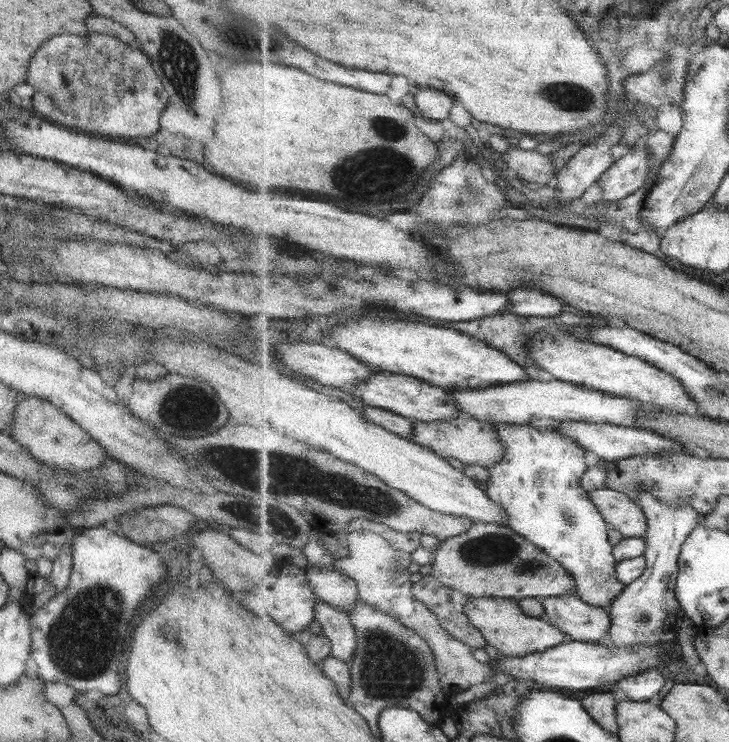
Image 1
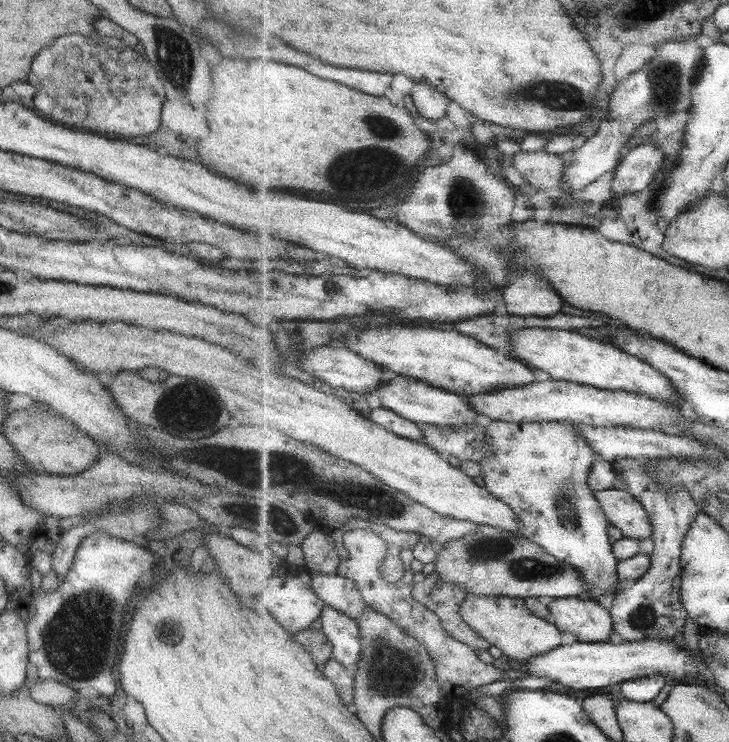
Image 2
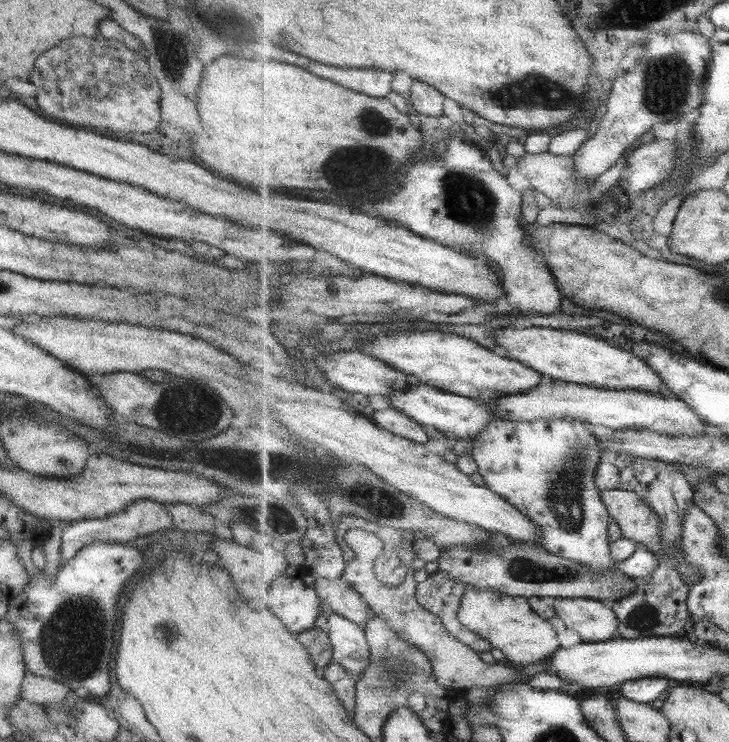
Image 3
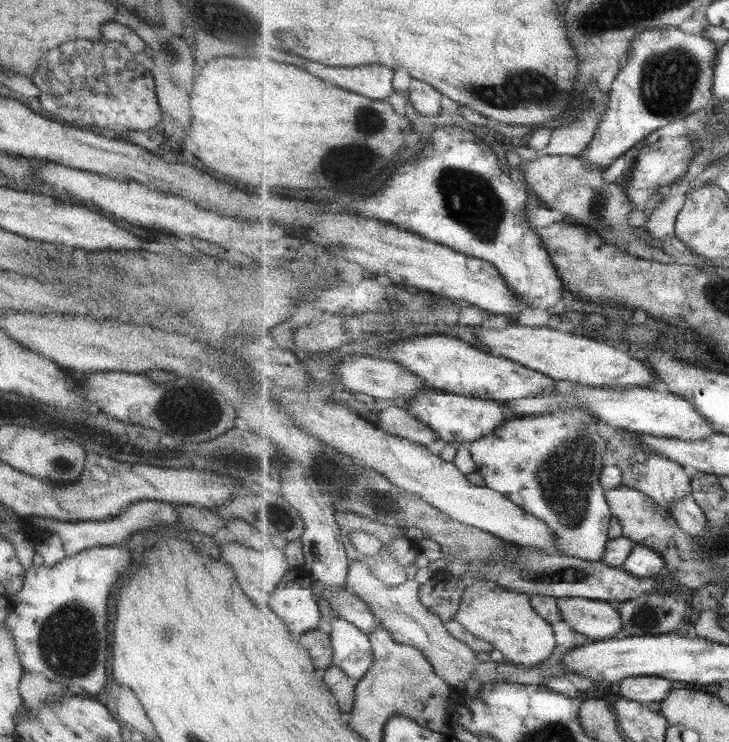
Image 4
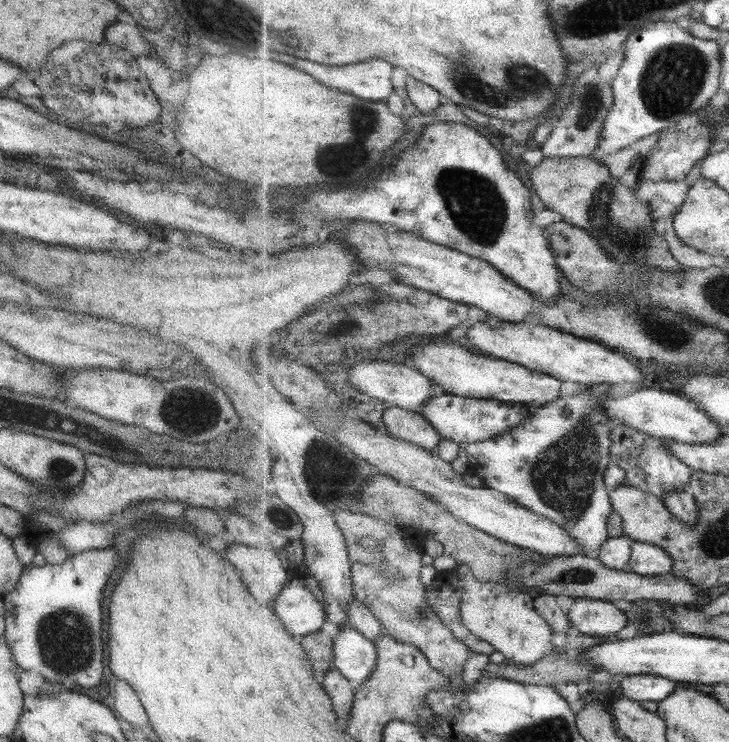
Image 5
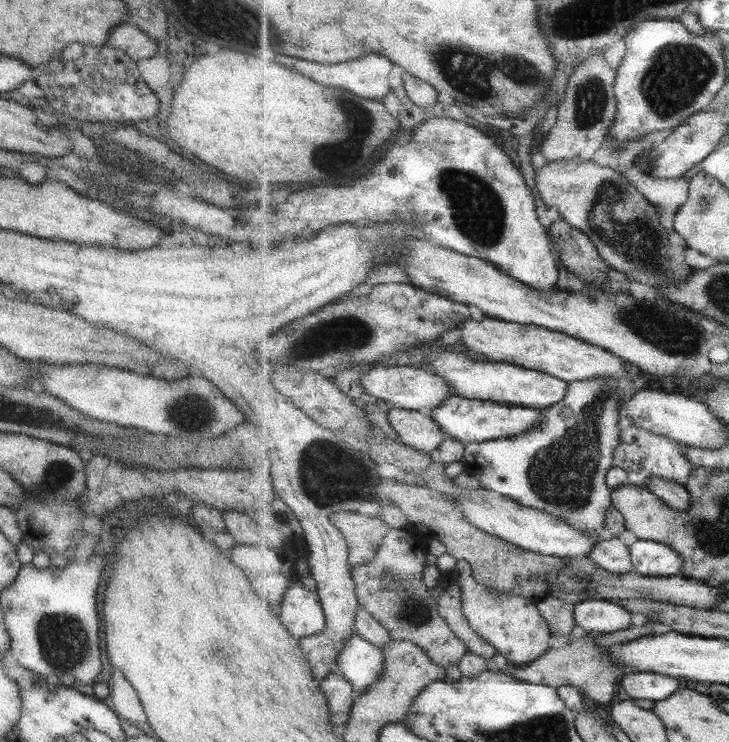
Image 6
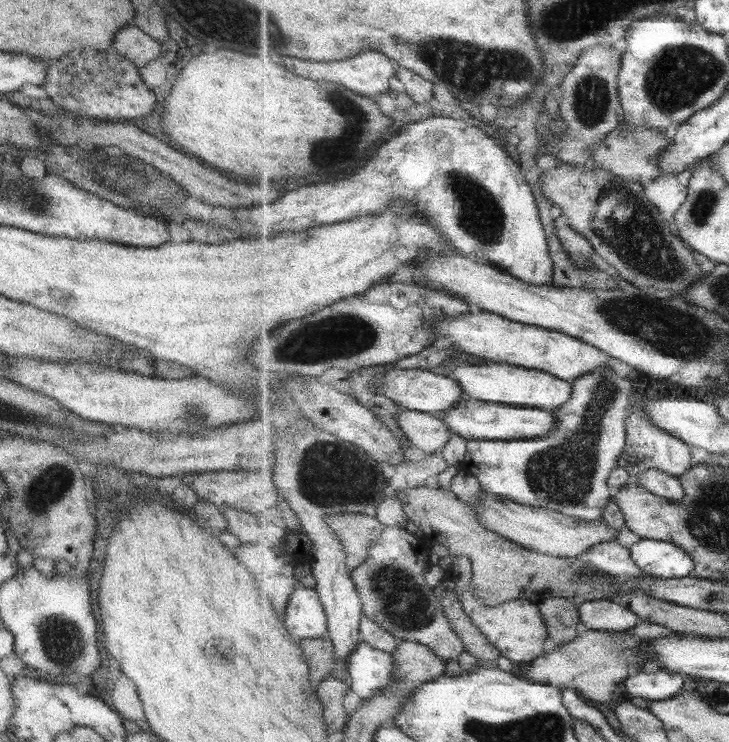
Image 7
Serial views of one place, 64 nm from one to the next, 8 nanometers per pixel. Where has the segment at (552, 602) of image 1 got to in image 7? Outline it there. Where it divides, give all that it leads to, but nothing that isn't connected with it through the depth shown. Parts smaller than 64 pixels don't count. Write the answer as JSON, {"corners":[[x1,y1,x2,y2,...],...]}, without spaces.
{"corners":[[593,600,579,606,581,623,594,631,623,632,631,630,639,615,614,601]]}

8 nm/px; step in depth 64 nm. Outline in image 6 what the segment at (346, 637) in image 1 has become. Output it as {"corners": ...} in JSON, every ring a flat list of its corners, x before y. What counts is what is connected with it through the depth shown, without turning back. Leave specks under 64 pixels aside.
{"corners":[[353,632,353,636,343,644,340,649,338,660,339,672,353,684,358,695,365,694,367,688,375,682,379,682,384,676,385,671,385,651,378,645,363,638,358,632]]}

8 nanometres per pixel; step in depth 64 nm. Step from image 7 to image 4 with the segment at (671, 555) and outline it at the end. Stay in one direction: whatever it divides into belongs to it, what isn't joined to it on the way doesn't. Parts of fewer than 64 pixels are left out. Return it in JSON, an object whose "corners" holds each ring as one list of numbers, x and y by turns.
{"corners":[[636,544,622,568,639,578,646,579,659,576,663,568,666,568,666,562,657,549,649,545]]}

